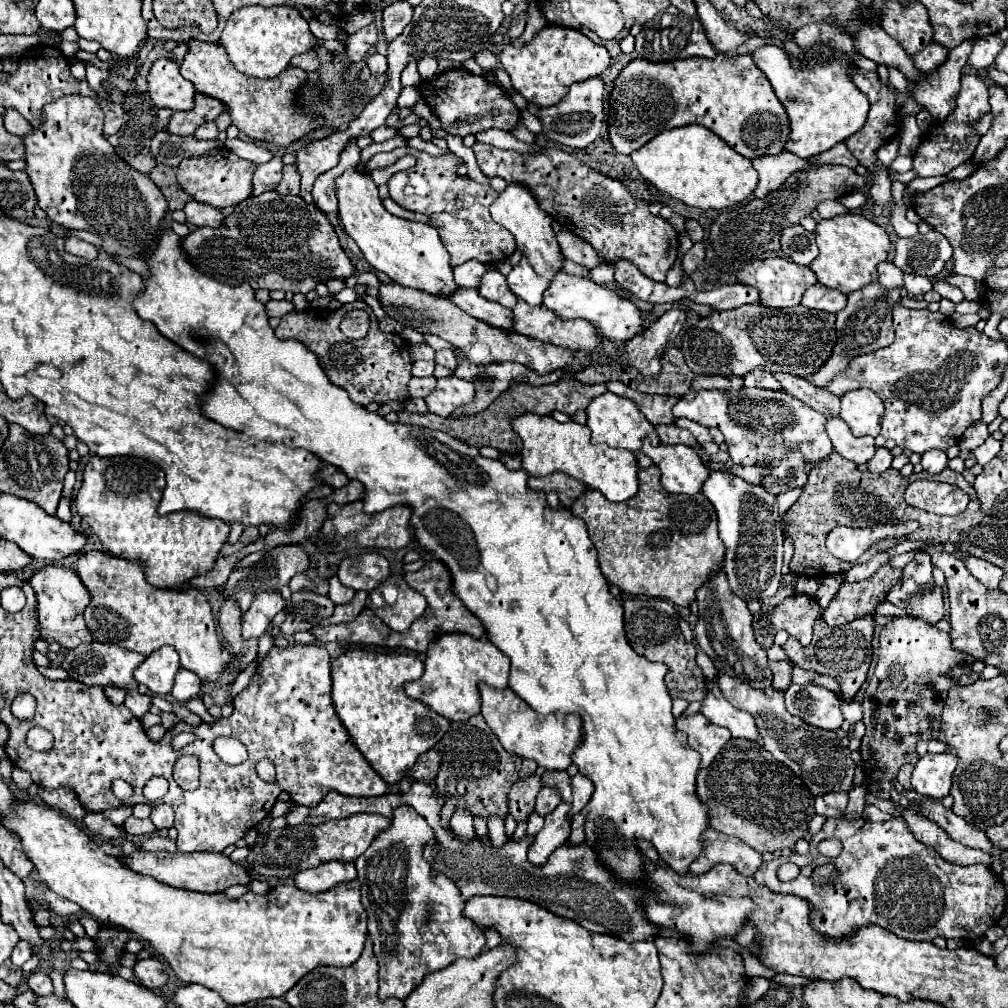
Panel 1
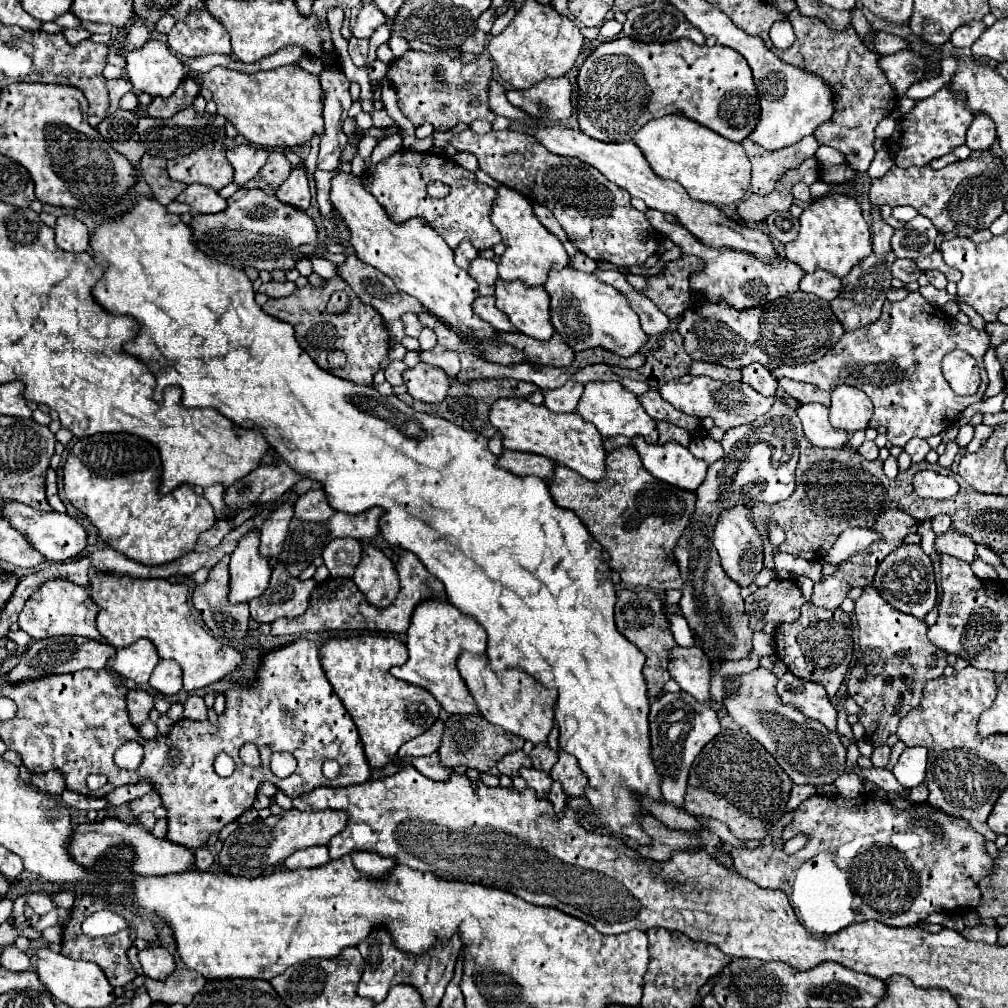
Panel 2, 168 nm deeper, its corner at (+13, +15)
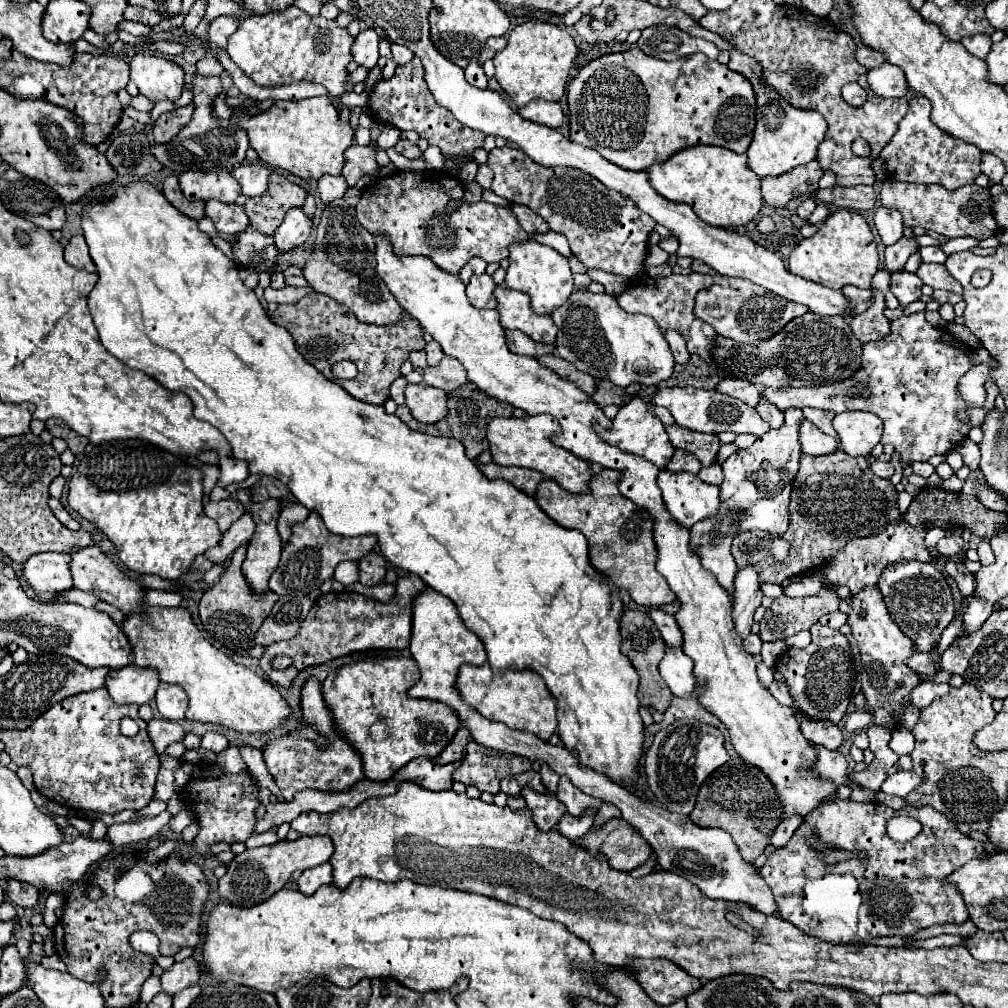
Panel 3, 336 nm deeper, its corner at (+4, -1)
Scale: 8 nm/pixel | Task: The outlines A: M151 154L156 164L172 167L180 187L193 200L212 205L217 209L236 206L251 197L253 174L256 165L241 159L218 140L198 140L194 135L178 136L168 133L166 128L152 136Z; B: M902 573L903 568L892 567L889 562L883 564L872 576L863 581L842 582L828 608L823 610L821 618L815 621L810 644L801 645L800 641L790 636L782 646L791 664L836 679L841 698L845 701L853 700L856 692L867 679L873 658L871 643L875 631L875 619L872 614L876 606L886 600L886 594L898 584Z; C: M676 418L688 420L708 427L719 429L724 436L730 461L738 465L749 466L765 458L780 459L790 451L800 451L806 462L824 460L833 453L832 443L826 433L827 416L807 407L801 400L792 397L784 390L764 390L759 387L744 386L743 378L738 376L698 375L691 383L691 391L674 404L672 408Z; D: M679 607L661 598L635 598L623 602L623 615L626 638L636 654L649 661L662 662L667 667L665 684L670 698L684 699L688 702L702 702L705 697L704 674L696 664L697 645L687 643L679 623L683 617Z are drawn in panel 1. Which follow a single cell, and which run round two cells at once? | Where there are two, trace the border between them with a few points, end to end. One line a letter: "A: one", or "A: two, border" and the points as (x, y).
A: two, border (224, 147), (212, 148), (199, 156), (185, 158), (175, 170)
B: two, border (871, 615), (866, 614), (843, 625), (833, 627), (829, 626), (822, 617)
C: two, border (743, 386), (725, 390), (691, 390)
D: one

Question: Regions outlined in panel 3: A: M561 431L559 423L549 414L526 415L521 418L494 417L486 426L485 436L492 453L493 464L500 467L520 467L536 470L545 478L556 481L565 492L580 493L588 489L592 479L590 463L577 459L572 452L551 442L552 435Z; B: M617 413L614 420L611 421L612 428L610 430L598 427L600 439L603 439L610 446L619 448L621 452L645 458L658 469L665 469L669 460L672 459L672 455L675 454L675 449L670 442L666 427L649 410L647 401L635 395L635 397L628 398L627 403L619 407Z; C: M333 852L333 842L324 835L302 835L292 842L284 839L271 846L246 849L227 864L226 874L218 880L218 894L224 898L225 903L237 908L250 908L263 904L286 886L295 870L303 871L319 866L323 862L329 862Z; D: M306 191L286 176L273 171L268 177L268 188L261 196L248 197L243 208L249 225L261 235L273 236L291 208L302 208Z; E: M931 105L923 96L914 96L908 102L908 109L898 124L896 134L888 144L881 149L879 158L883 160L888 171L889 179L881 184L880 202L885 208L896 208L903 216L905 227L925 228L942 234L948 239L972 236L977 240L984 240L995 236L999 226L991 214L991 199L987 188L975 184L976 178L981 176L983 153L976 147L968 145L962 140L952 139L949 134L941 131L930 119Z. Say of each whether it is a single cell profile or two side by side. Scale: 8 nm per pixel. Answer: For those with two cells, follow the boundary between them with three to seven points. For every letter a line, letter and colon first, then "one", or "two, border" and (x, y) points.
A: one
B: one
C: one
D: one
E: two, border (889, 179), (916, 184), (937, 183), (949, 190), (974, 184)

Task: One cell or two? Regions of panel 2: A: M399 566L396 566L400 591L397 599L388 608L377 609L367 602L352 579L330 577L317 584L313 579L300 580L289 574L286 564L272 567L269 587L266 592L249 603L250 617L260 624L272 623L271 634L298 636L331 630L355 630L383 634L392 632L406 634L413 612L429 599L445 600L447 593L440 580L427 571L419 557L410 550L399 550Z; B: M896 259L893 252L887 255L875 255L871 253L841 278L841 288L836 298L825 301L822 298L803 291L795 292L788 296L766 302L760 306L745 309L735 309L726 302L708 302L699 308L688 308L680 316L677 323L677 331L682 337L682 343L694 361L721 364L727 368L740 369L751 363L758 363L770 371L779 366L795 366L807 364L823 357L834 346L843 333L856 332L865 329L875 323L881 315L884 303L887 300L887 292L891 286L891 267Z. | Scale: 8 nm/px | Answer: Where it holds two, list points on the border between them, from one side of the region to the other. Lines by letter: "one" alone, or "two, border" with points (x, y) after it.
A: two, border (318, 584), (314, 588), (303, 613), (294, 617), (281, 617), (272, 623)
B: two, border (830, 301), (830, 310), (844, 332)

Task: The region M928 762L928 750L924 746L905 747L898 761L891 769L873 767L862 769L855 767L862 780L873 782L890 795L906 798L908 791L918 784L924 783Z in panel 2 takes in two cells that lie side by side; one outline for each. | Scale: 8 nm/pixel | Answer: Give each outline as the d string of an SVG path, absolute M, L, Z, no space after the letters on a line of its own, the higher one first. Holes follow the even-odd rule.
M924 746L905 747L898 761L891 766L892 774L909 790L924 783L928 762L928 750Z
M857 766L855 767L854 773L860 776L862 780L873 782L890 795L899 795L902 799L908 795L909 789L904 788L904 786L899 783L894 774L892 774L891 769L883 767L862 769Z

